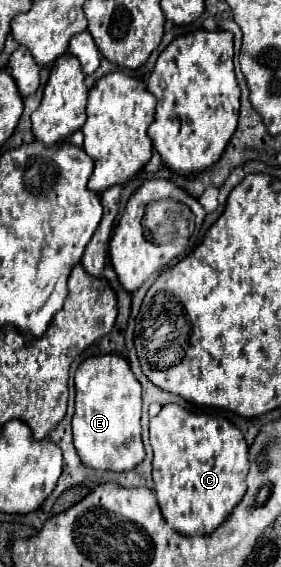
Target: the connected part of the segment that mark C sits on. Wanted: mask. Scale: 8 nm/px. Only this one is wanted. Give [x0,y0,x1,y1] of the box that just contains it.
[149,404,249,534]

